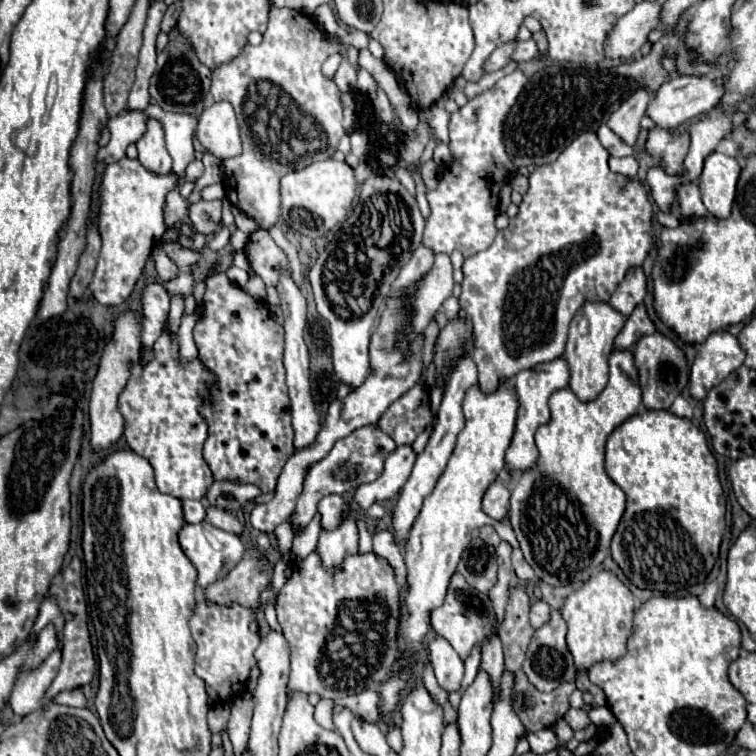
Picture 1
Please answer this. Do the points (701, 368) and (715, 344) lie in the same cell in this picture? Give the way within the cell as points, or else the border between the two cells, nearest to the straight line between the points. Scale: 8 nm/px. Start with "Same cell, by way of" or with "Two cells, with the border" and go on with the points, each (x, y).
Same cell, by way of (706, 355)

